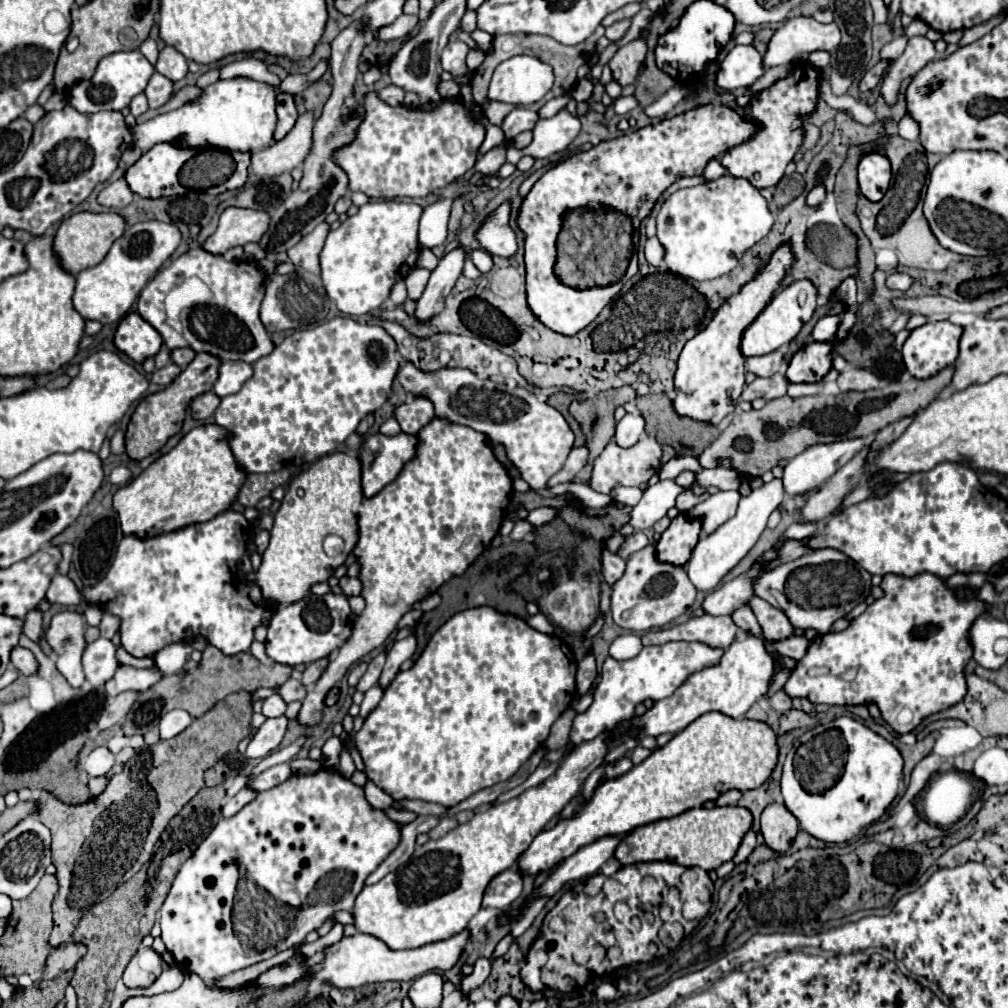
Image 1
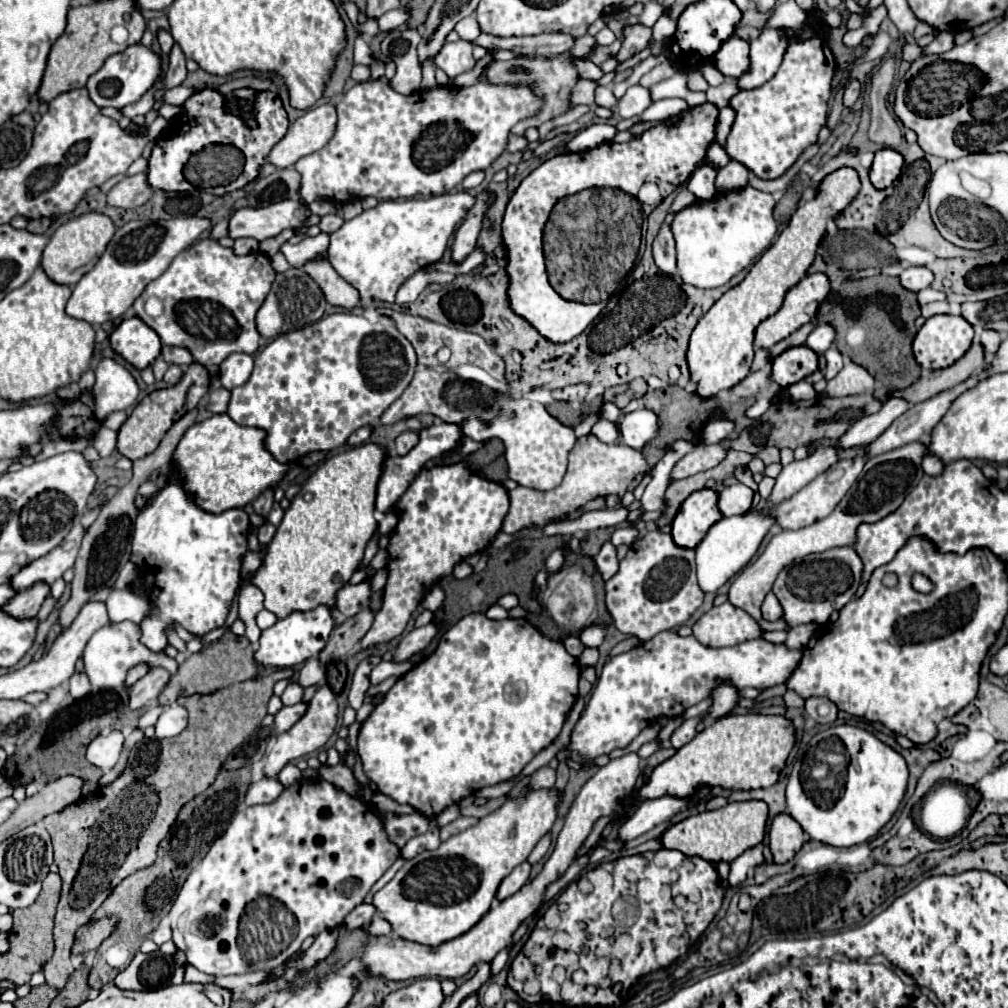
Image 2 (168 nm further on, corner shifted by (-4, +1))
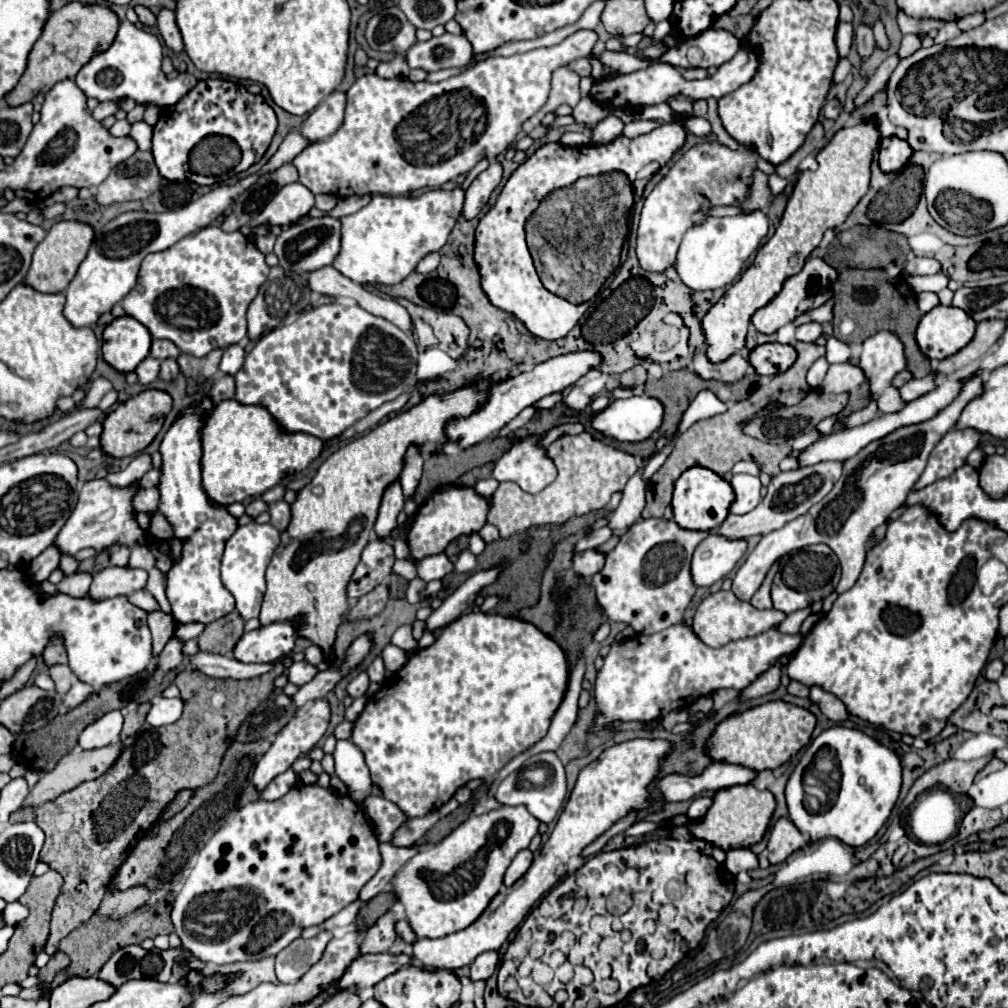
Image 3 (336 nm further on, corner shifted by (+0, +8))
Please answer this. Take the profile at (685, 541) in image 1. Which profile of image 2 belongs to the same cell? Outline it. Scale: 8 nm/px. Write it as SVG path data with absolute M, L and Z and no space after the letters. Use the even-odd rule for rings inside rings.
M698 489L686 497L672 523L674 543L694 549L706 531L722 519L718 511L718 493L714 489Z

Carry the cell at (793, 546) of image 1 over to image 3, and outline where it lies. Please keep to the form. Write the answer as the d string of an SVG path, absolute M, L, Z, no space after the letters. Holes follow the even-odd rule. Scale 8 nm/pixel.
M968 378L964 380L962 392L958 394L958 398L950 406L946 406L940 414L936 414L932 420L906 426L906 428L898 428L890 436L868 444L854 458L846 460L842 478L834 484L832 492L822 502L814 504L804 516L798 516L796 520L788 522L784 528L762 536L754 552L738 568L732 580L732 592L740 600L750 600L754 592L760 588L766 572L778 558L782 558L784 554L792 550L800 550L804 546L820 544L820 542L830 546L838 554L842 574L844 574L838 582L838 588L840 592L848 592L856 584L864 568L864 558L868 552L868 538L872 530L882 526L888 520L890 512L896 510L906 500L906 494L910 492L910 488L914 488L914 484L918 482L920 474L926 468L930 450L938 444L938 440L946 432L952 430L962 408L978 394L982 394L982 380Z

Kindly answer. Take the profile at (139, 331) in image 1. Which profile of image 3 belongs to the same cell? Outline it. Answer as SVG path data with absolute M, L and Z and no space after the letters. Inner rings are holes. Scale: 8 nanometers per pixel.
M132 316L114 318L104 330L102 354L120 372L132 372L150 354L152 336L144 324Z

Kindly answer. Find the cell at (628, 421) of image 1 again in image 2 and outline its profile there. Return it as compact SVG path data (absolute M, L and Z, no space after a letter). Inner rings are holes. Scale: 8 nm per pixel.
M636 409L626 413L620 421L620 433L628 447L642 449L658 433L658 417L650 409Z

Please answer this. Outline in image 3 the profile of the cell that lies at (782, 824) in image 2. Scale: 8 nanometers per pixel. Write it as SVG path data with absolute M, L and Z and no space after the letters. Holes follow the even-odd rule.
M778 818L768 836L768 860L770 864L784 862L792 852L804 846L804 836L798 832L790 818Z

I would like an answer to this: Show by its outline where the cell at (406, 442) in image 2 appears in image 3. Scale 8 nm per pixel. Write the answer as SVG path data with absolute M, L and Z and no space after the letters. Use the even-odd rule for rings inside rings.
M410 444L406 456L404 456L404 470L402 470L402 476L400 476L400 482L402 482L402 490L404 490L404 496L412 496L416 486L418 486L418 480L422 476L422 452L418 450L416 444Z

